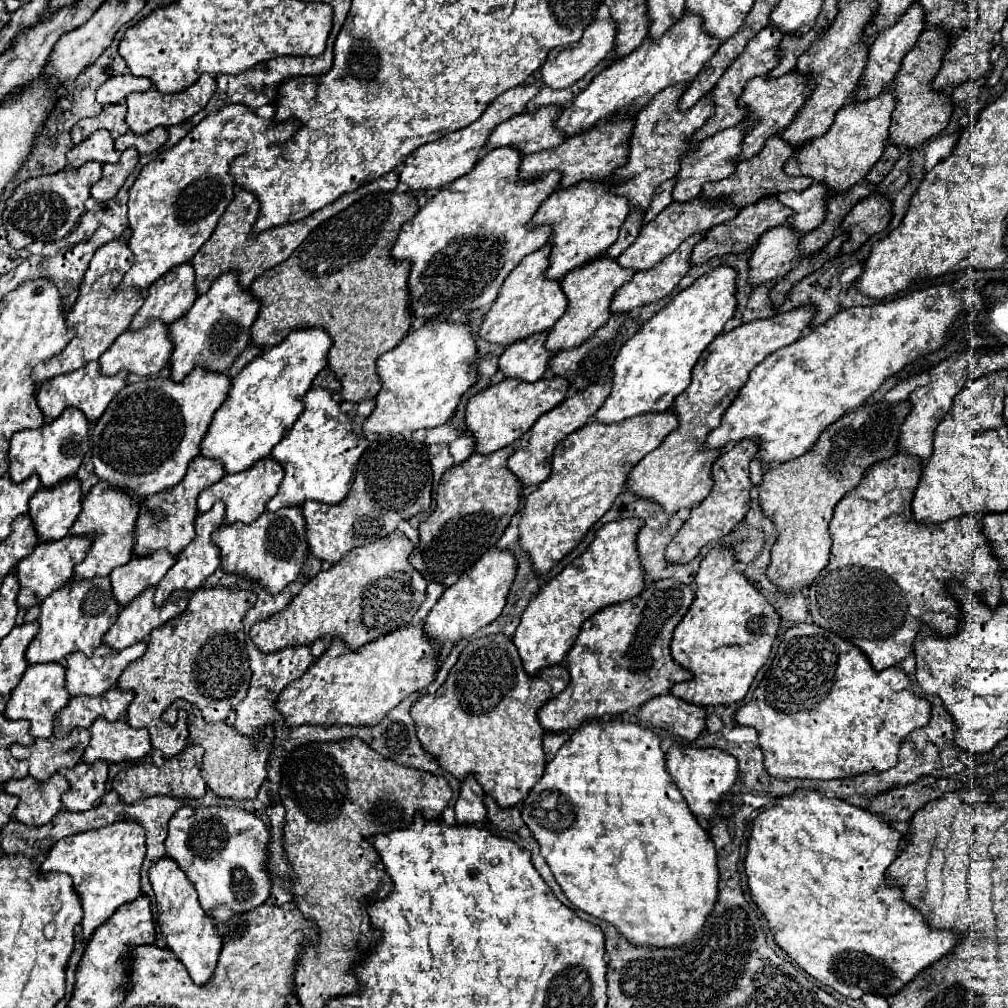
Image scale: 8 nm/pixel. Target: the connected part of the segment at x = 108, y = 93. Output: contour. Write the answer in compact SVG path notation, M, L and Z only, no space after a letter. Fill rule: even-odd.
M124 74L124 76L116 76L116 78L108 78L108 82L104 82L98 92L96 92L96 100L104 106L108 104L118 104L122 102L128 94L132 92L146 92L152 86L152 82L148 78L138 78L132 74Z

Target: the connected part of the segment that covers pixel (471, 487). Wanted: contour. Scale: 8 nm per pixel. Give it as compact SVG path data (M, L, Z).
M514 446L488 456L472 454L466 462L444 472L436 490L436 508L420 522L420 542L410 554L410 564L426 580L446 588L452 586L460 574L470 569L488 548L498 542L520 504L520 484L506 466L512 452Z

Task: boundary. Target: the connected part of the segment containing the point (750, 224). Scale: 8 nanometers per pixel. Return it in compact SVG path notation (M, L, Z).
M774 196L760 198L760 202L754 202L754 204L748 204L748 206L740 208L738 216L732 222L724 222L724 224L712 228L710 232L706 232L706 236L694 246L694 252L690 256L690 264L698 266L698 264L704 264L704 262L708 262L710 258L716 258L716 256L750 252L764 232L768 232L770 228L782 226L790 216L792 216L792 210L786 208L784 204L776 202Z

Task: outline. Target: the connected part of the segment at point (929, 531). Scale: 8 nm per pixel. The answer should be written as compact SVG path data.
M894 454L894 458L888 458L888 460L882 460L878 464L874 464L864 476L862 476L862 482L858 484L858 488L854 488L852 492L848 492L834 508L834 516L830 520L830 538L832 538L832 558L830 558L830 564L820 572L820 576L810 584L810 614L814 618L814 624L838 634L840 638L852 642L854 646L858 646L870 660L872 668L874 670L886 670L886 668L892 668L892 666L898 666L910 652L914 652L914 640L918 636L918 632L922 630L922 626L938 632L938 636L954 636L956 630L960 628L960 616L962 616L962 608L960 608L960 602L954 598L952 594L952 588L948 586L950 582L958 582L960 586L968 586L972 588L984 604L988 604L990 608L998 608L998 604L1001 604L1001 582L1000 582L1000 564L998 560L992 556L990 552L990 544L988 540L984 538L982 534L982 522L978 524L974 516L962 516L962 518L954 518L954 520L948 520L944 524L938 524L938 526L932 526L932 528L920 528L914 520L912 520L912 510L910 510L910 502L912 502L912 490L916 490L918 486L918 480L920 480L920 460L914 458L914 456L908 456L908 454Z

